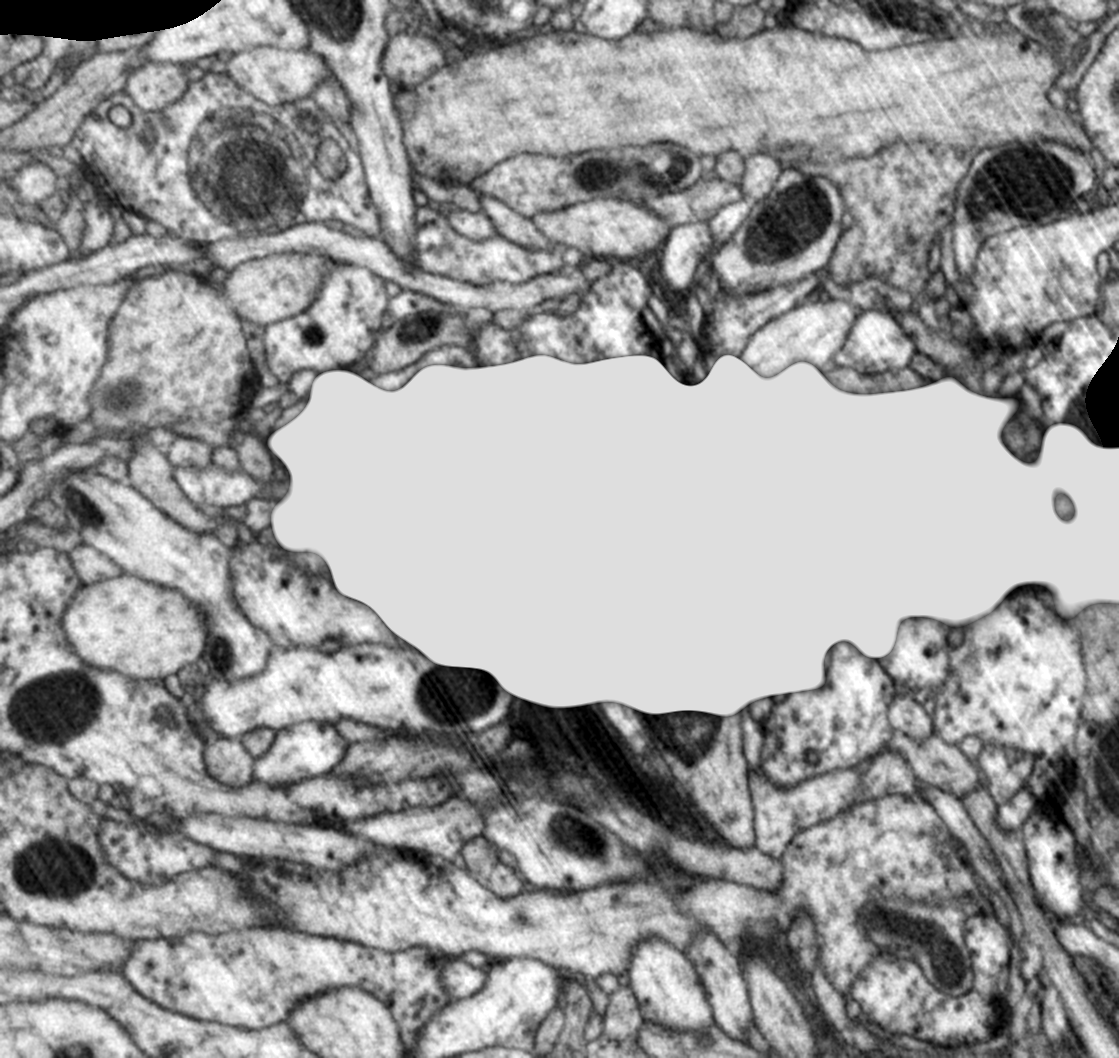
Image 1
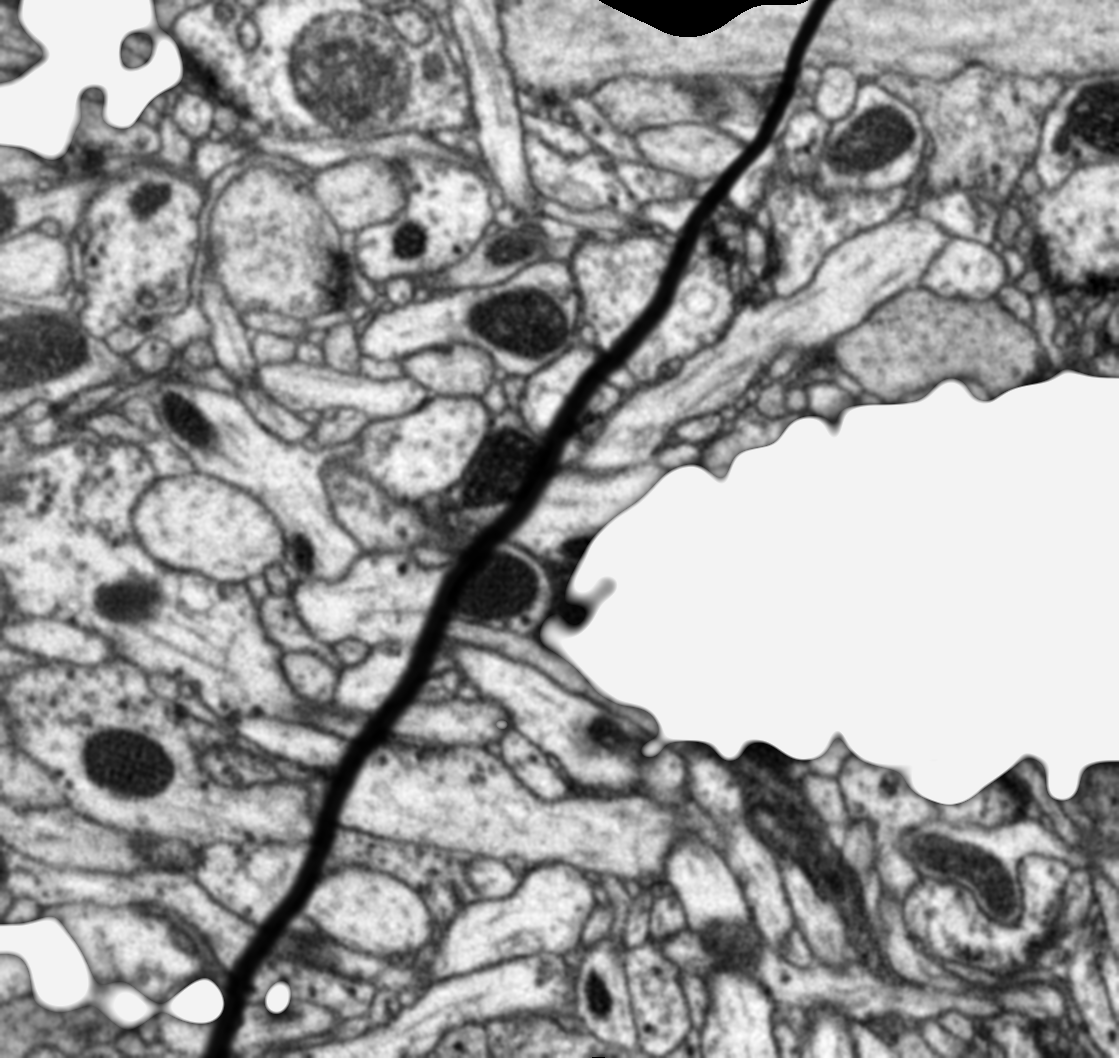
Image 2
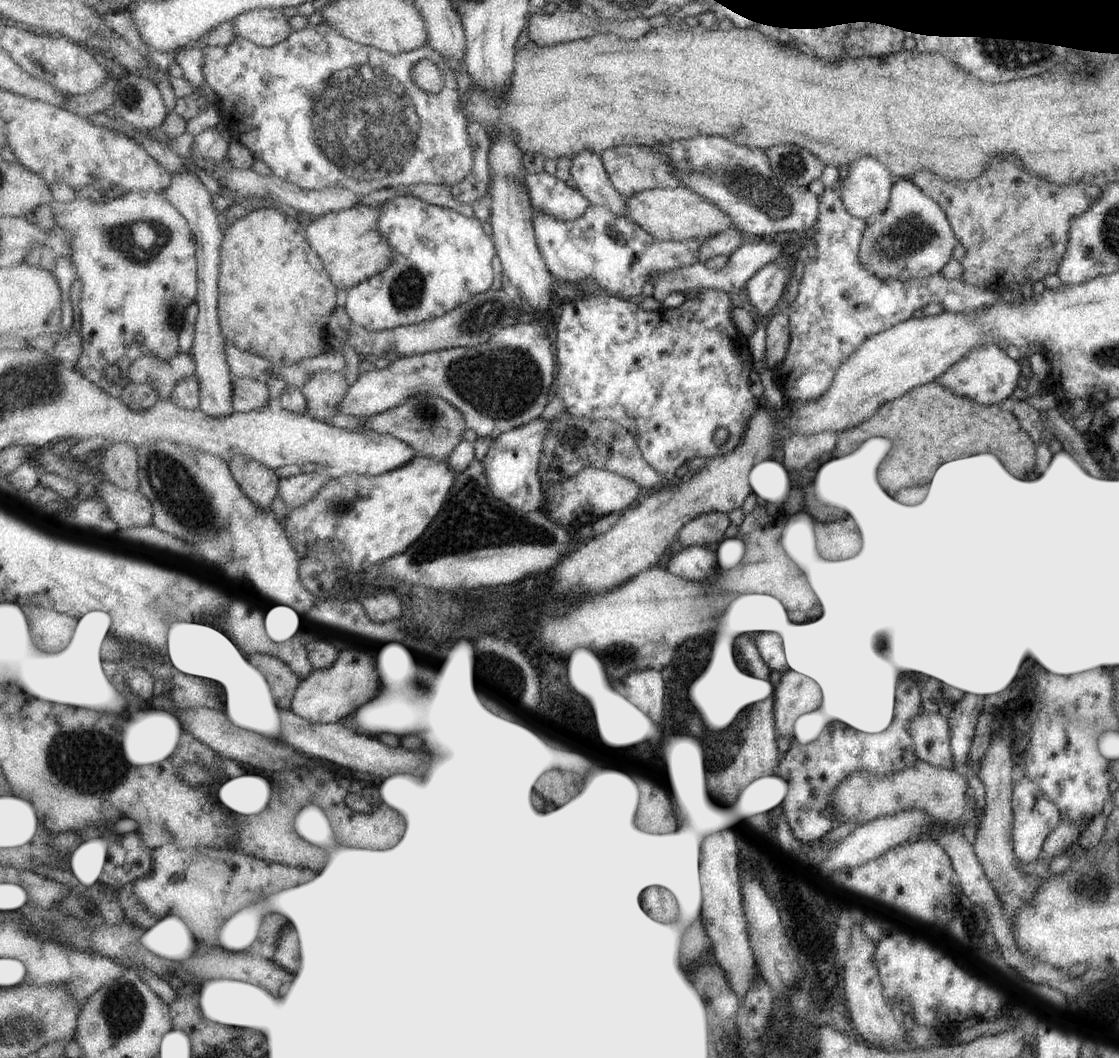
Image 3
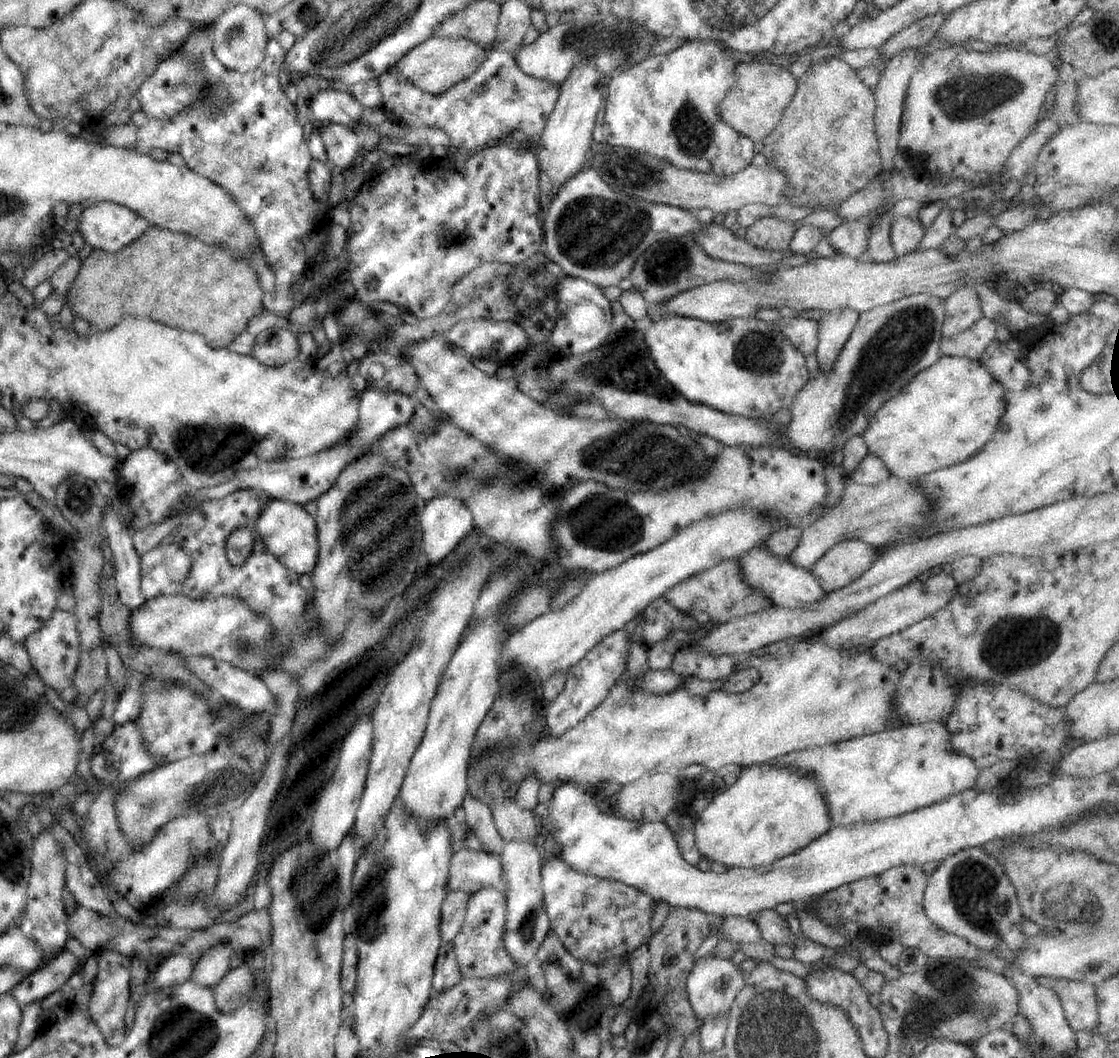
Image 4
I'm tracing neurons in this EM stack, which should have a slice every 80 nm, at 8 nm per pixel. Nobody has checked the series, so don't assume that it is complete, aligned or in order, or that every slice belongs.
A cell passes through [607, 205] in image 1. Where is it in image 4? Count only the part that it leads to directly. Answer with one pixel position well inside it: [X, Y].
[433, 66]

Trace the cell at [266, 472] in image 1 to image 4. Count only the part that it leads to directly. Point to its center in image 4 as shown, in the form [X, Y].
[771, 235]

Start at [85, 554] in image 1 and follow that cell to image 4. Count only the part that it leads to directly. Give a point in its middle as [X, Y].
[967, 345]

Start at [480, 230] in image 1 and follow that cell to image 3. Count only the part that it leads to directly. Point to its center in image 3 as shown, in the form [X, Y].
[548, 194]

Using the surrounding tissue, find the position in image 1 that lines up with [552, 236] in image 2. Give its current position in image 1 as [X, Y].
[448, 319]

